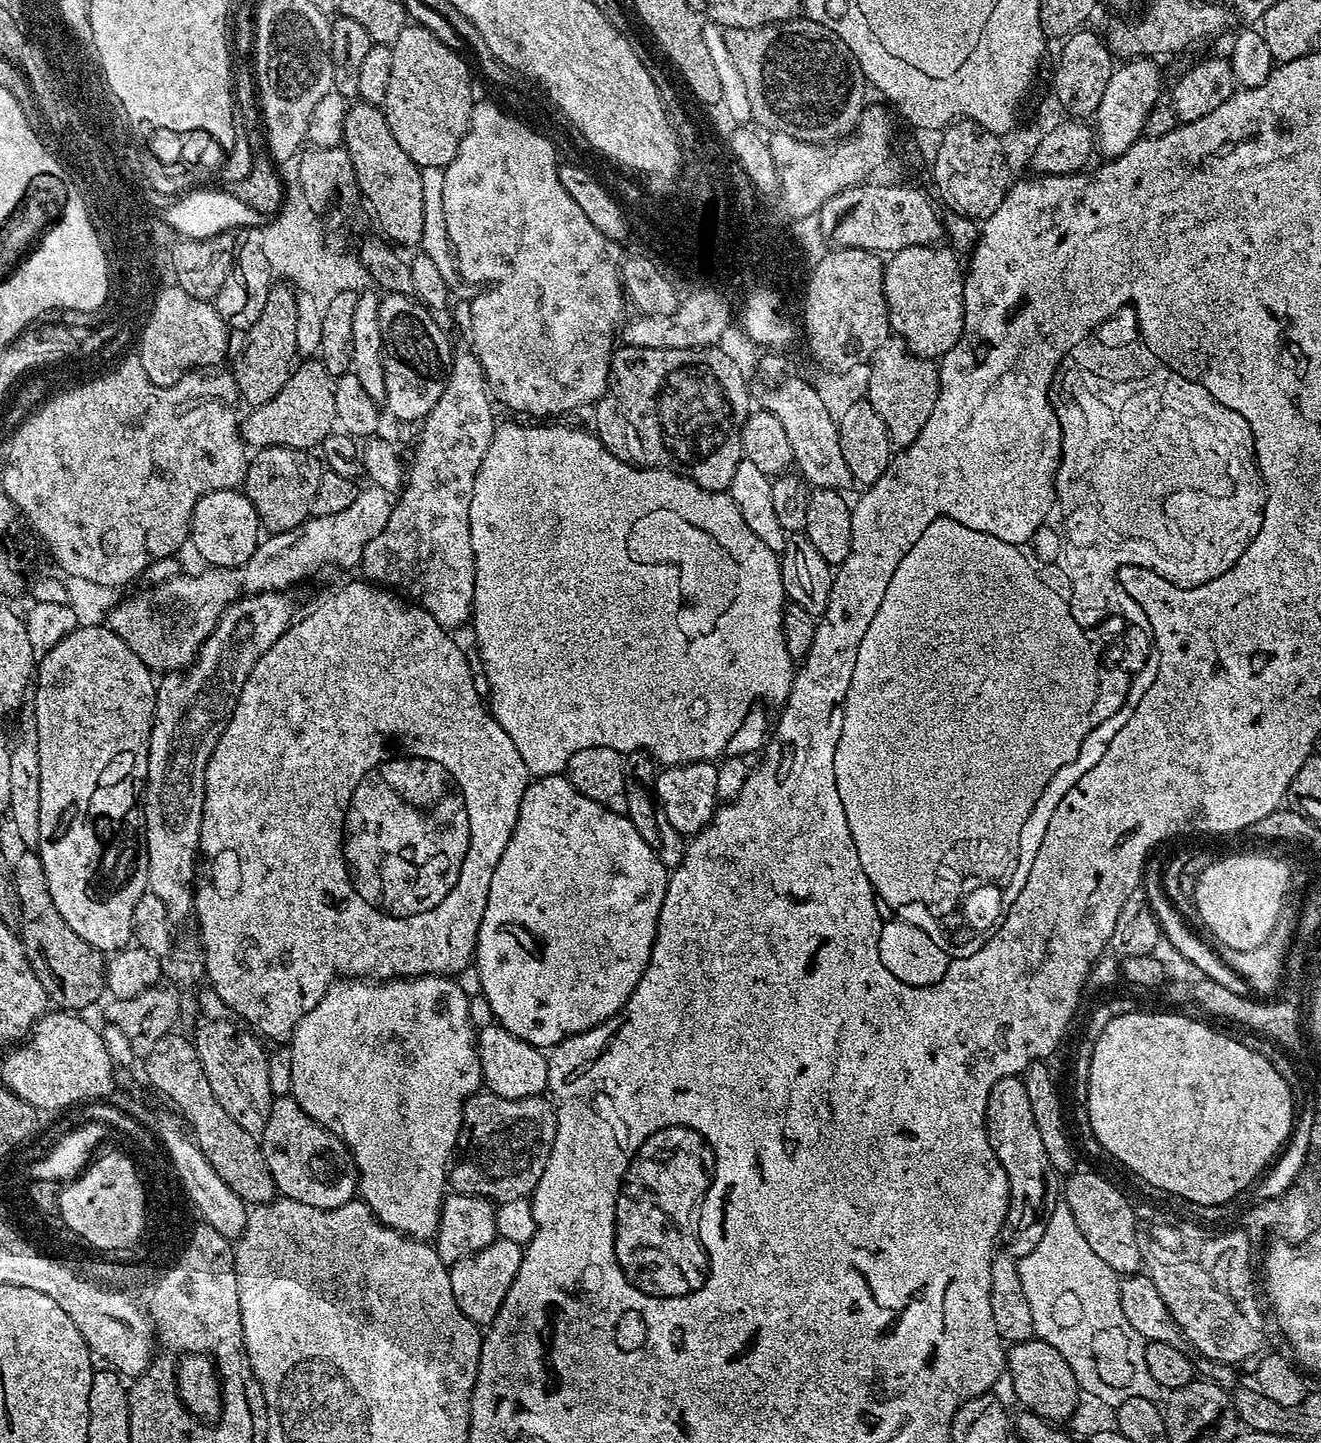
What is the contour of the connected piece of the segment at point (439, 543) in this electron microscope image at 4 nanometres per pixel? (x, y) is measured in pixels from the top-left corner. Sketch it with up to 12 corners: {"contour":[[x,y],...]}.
{"contour":[[457,347],[365,581],[472,619],[474,482],[498,431]]}

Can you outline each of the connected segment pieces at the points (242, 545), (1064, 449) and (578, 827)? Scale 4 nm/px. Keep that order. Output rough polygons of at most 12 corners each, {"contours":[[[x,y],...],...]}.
{"contours":[[[243,491],[194,506],[191,547],[213,568],[254,554],[262,525]],[[1173,368],[1052,404],[1080,548],[1180,588],[1266,495],[1242,414]],[[533,779],[474,969],[541,1050],[650,962],[669,869],[628,815]]]}

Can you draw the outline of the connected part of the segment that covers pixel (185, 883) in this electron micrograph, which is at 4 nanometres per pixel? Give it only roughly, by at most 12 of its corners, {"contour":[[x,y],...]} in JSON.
{"contour":[[287,591],[235,600],[156,689],[148,891],[194,912],[206,764]]}

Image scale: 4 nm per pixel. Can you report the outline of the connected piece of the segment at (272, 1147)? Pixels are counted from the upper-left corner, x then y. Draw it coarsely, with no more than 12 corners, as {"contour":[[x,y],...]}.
{"contour":[[290,1094],[262,1147],[283,1199],[357,1199],[352,1152]]}

